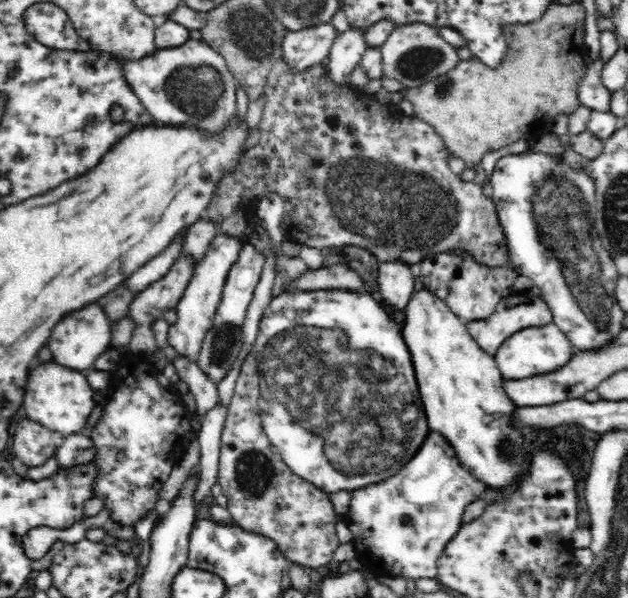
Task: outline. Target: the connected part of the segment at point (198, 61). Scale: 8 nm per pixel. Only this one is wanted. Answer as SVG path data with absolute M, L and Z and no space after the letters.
M190 38L177 47L155 50L151 55L140 59L121 58L119 60L123 77L127 80L128 89L140 100L153 119L159 119L167 125L185 125L207 131L210 135L219 135L227 125L225 121L235 117L237 107L237 84L223 56L202 39Z

